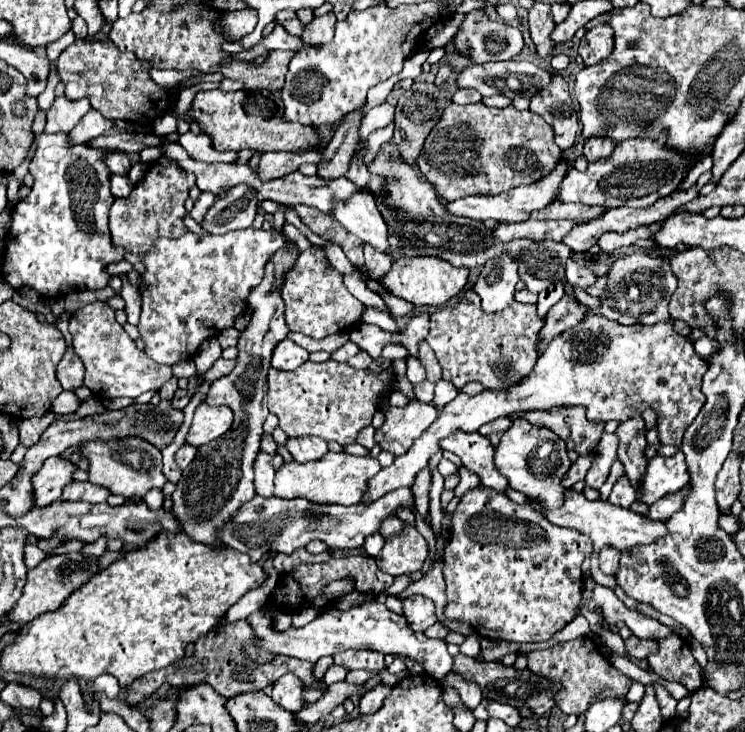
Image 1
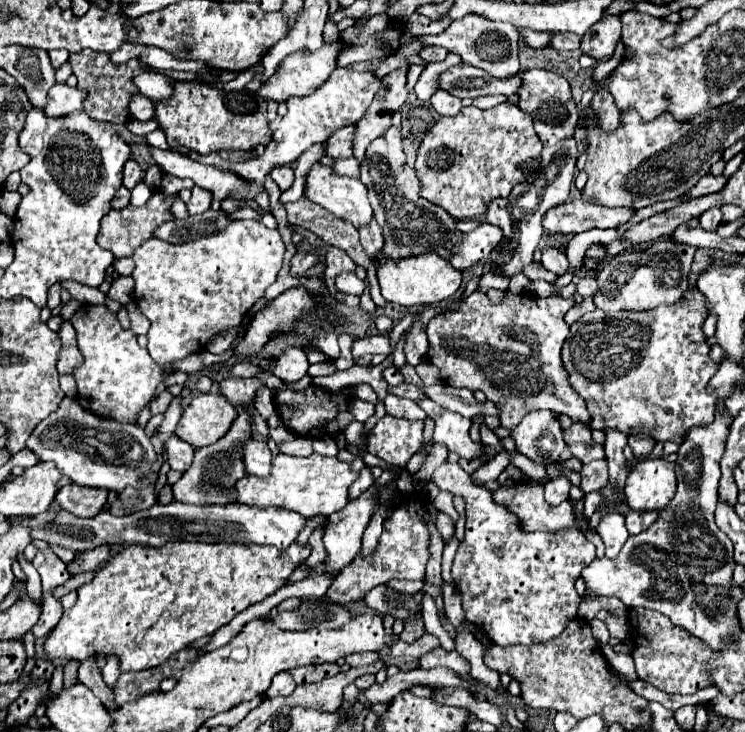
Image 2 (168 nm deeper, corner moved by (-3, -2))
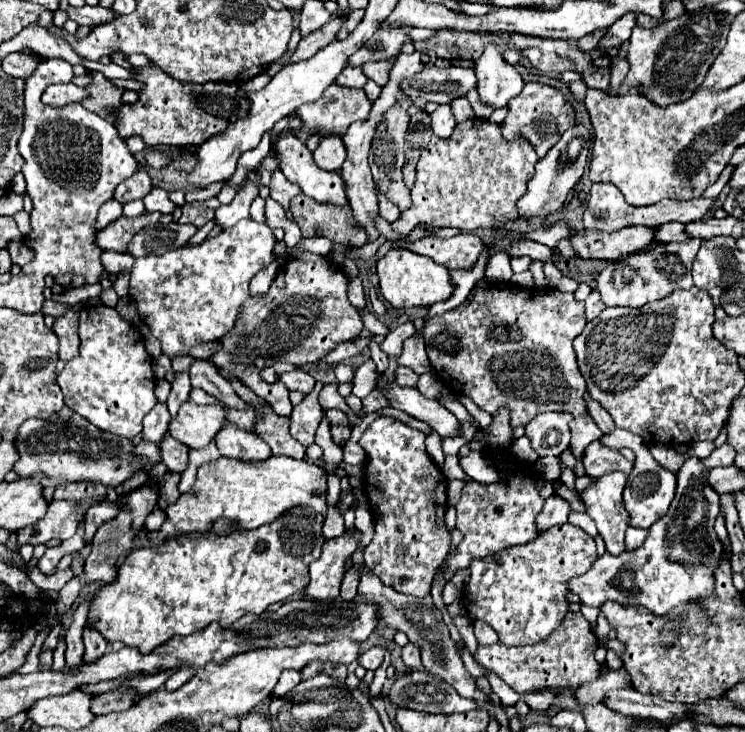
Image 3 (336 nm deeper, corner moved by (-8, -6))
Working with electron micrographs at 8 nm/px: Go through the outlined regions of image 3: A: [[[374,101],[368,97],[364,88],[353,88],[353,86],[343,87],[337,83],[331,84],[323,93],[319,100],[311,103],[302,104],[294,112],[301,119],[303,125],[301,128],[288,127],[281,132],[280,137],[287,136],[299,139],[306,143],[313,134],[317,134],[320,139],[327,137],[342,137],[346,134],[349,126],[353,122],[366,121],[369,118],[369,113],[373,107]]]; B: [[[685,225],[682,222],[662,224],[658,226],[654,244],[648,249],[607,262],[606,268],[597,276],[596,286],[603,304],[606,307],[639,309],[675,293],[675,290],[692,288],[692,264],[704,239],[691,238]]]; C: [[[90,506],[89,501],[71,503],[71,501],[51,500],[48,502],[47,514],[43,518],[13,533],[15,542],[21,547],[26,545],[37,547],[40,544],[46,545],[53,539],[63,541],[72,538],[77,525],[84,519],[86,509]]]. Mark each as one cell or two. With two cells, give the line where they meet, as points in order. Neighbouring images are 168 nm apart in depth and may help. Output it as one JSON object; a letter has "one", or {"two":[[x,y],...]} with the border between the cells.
{"A":"one","B":{"two":[[691,238],[683,241],[655,242]]},"C":"one"}

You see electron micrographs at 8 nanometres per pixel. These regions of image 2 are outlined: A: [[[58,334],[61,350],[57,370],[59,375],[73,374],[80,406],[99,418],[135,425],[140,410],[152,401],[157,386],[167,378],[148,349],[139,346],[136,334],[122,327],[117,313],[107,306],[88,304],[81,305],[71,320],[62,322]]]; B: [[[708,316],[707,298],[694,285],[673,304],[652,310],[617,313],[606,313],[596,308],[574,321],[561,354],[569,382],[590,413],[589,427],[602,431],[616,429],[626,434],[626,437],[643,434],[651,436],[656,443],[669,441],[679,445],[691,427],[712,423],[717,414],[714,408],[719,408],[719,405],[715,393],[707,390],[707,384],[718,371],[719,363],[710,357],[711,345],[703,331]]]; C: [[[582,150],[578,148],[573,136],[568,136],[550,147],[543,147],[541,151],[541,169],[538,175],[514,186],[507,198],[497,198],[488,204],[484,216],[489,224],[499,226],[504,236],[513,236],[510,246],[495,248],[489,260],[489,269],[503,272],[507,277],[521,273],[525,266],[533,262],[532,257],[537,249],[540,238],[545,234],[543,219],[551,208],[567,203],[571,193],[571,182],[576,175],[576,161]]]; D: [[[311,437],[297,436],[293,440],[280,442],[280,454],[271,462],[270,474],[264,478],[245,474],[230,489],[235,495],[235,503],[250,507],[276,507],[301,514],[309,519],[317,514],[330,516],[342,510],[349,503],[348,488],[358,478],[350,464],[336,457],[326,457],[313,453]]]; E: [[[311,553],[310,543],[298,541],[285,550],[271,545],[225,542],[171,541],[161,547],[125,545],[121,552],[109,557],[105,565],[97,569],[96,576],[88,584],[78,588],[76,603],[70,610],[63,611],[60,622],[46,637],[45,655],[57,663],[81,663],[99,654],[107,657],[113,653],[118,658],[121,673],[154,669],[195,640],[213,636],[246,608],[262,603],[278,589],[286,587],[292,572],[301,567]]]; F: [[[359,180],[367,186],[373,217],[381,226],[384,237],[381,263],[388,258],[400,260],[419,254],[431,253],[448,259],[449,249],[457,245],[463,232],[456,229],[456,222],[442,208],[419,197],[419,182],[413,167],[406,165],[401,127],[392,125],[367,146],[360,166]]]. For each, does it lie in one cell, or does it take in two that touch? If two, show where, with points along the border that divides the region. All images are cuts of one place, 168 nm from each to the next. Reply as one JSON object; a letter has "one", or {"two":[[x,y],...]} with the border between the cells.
{"A":{"two":[[68,321],[75,331],[76,345],[82,356],[82,360],[73,369],[73,373]]},"B":"one","C":"one","D":{"two":[[281,453],[296,456],[305,456],[313,453]]},"E":"one","F":"one"}

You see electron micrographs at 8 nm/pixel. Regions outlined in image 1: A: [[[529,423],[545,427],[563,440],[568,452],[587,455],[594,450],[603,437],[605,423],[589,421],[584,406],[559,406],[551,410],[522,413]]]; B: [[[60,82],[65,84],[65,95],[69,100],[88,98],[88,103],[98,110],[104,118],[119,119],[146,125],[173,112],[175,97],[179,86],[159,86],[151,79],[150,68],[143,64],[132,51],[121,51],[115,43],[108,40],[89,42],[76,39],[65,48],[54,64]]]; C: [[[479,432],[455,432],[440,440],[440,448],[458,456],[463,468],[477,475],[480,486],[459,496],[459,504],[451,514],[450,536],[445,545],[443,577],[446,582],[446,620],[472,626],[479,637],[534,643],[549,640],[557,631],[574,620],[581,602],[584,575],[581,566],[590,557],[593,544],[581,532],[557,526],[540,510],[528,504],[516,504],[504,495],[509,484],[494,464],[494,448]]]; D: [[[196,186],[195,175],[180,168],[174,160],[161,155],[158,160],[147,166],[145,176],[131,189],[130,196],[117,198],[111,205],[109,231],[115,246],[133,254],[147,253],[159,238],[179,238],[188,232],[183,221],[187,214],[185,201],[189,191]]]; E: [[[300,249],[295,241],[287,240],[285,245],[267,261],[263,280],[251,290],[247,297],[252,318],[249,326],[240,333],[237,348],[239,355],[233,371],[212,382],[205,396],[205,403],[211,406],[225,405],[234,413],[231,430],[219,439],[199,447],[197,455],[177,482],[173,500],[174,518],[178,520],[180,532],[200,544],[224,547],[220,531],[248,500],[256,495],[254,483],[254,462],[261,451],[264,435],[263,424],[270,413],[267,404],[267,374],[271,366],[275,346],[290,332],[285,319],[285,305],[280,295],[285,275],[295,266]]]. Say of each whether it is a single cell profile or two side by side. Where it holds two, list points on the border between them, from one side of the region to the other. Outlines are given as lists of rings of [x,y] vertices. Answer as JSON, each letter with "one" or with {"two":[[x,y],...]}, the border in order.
{"A":"one","B":"one","C":{"two":[[480,485],[492,489],[504,492]]},"D":"one","E":"one"}

